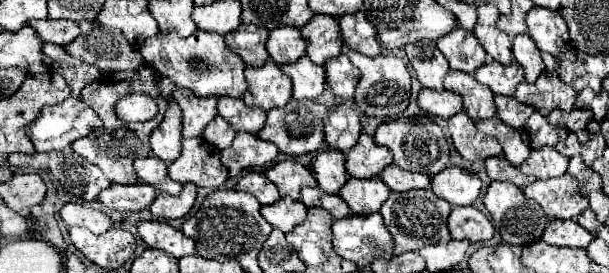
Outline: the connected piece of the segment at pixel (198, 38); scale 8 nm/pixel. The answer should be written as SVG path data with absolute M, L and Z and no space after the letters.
M198 29L194 35L186 39L174 33L158 33L146 39L140 53L144 61L150 63L150 67L168 77L176 87L186 87L194 91L194 95L198 97L210 97L210 95L242 97L246 91L246 79L244 79L246 63L242 63L242 59L238 59L238 55L232 49L228 49L224 37L218 33L208 33Z

